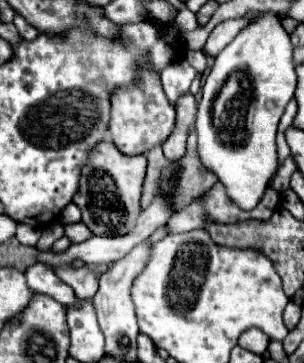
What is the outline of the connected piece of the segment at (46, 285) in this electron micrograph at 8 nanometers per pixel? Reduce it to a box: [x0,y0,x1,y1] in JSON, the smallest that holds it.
[24,262,76,306]

